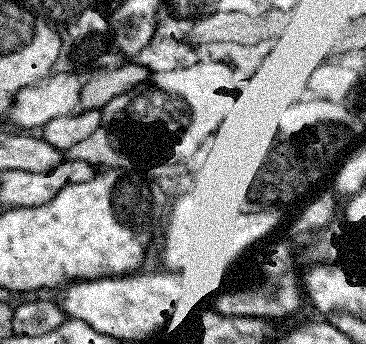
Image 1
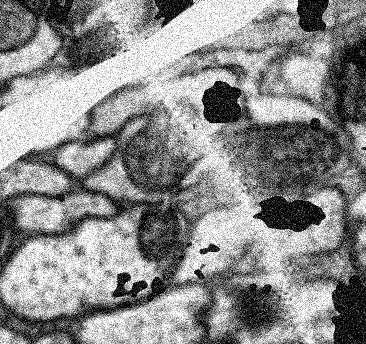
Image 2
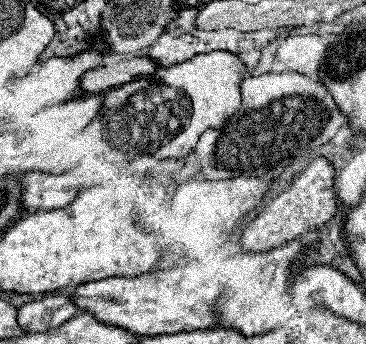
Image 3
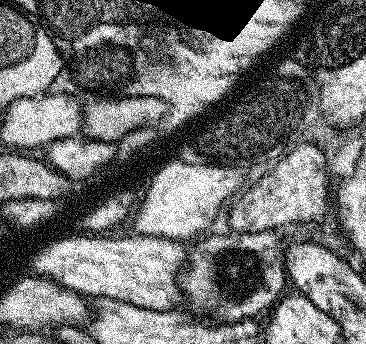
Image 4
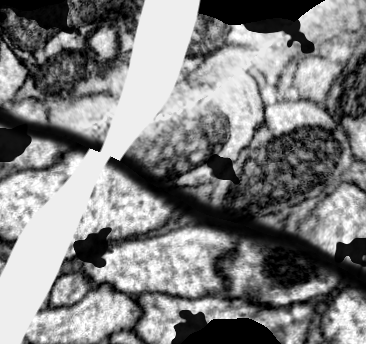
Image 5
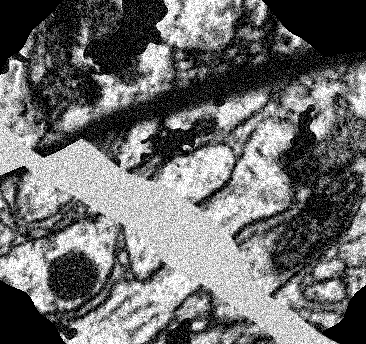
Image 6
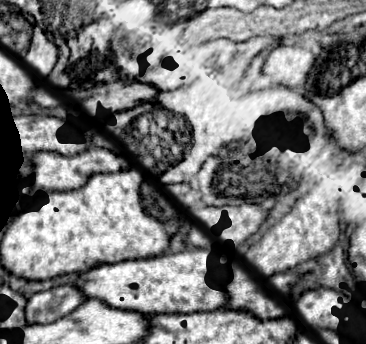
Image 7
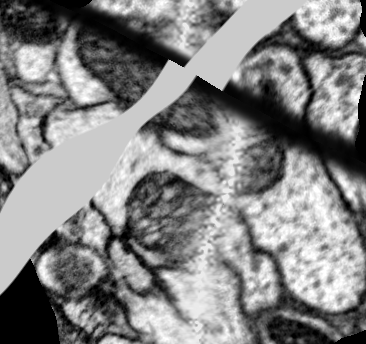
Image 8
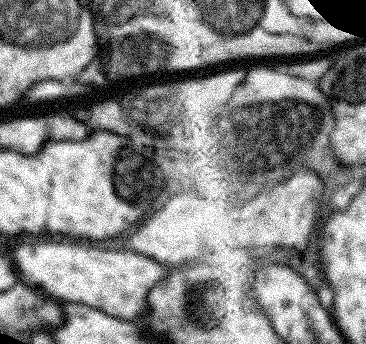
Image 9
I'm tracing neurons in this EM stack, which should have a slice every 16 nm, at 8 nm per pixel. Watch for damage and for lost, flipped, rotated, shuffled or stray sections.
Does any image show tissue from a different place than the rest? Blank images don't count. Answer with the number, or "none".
6

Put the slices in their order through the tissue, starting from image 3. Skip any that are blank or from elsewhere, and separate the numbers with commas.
3, 8, 7, 1, 2, 5, 4, 9

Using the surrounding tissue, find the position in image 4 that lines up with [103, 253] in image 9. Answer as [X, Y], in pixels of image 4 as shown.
[110, 242]

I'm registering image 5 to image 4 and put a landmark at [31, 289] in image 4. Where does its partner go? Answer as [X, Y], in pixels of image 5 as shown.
[94, 303]

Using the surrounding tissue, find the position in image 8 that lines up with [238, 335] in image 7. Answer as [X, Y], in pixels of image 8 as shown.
[331, 109]

